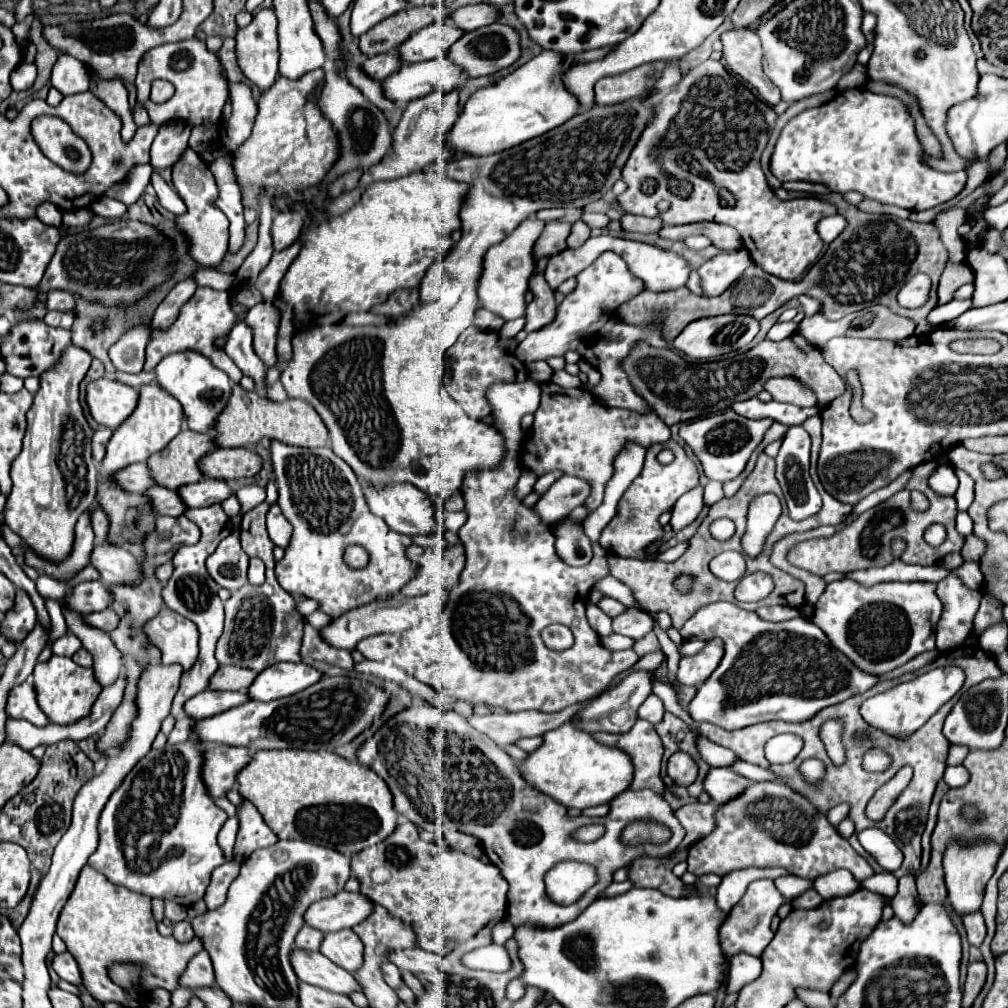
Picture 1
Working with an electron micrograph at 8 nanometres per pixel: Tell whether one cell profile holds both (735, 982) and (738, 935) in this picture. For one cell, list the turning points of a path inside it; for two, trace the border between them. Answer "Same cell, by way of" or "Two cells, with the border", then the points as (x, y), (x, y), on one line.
Two cells, with the border (729, 961), (739, 953), (747, 953), (747, 955), (753, 955), (753, 957), (761, 958)

